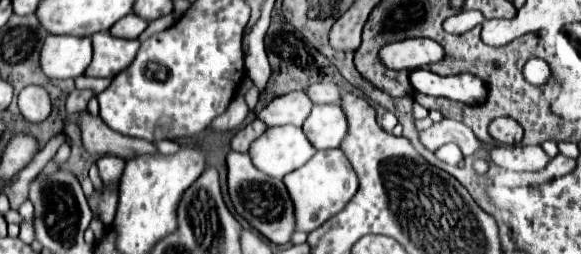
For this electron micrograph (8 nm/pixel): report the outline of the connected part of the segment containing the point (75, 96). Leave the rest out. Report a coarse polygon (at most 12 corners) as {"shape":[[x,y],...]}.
{"shape":[[71,91],[65,103],[67,115],[87,109],[93,91]]}

